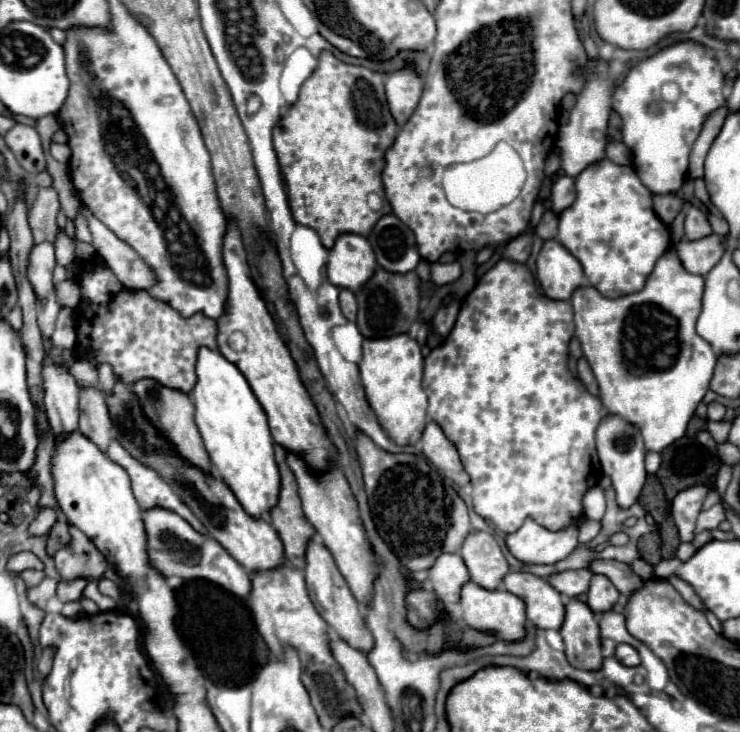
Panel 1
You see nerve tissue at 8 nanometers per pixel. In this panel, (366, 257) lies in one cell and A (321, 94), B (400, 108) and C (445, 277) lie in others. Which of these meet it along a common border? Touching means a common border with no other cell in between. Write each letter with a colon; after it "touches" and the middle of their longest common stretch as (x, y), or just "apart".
A: touches (344, 233)
B: apart
C: apart

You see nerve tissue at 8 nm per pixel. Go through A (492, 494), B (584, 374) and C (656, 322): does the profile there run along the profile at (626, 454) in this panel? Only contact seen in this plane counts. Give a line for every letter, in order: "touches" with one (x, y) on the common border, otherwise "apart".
A: touches (595, 444)
B: apart
C: touches (631, 423)

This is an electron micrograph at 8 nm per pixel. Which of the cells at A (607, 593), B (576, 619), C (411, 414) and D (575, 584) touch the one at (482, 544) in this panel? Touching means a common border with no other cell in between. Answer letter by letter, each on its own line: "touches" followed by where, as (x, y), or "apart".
A: apart
B: apart
C: apart
D: apart

